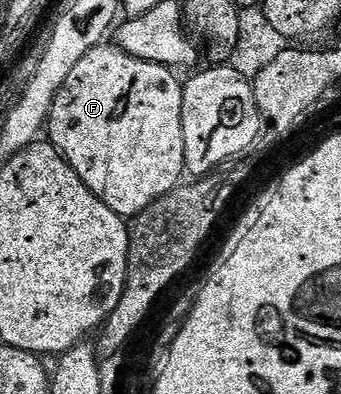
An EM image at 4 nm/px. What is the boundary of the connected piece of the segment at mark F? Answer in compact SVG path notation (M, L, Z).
M104 43L83 56L79 60L75 69L68 75L67 81L63 83L62 89L57 93L54 99L53 107L49 112L47 122L47 137L51 144L61 152L62 157L68 161L70 167L81 177L81 182L97 196L103 203L107 203L107 207L111 207L111 211L115 211L120 217L126 219L136 219L139 214L146 209L148 205L154 203L161 197L167 196L171 190L178 188L182 184L183 174L185 173L185 144L183 143L183 88L182 78L177 78L172 68L167 65L161 65L153 71L151 77L137 77L137 69L143 69L143 60L133 58L130 53L116 44Z

